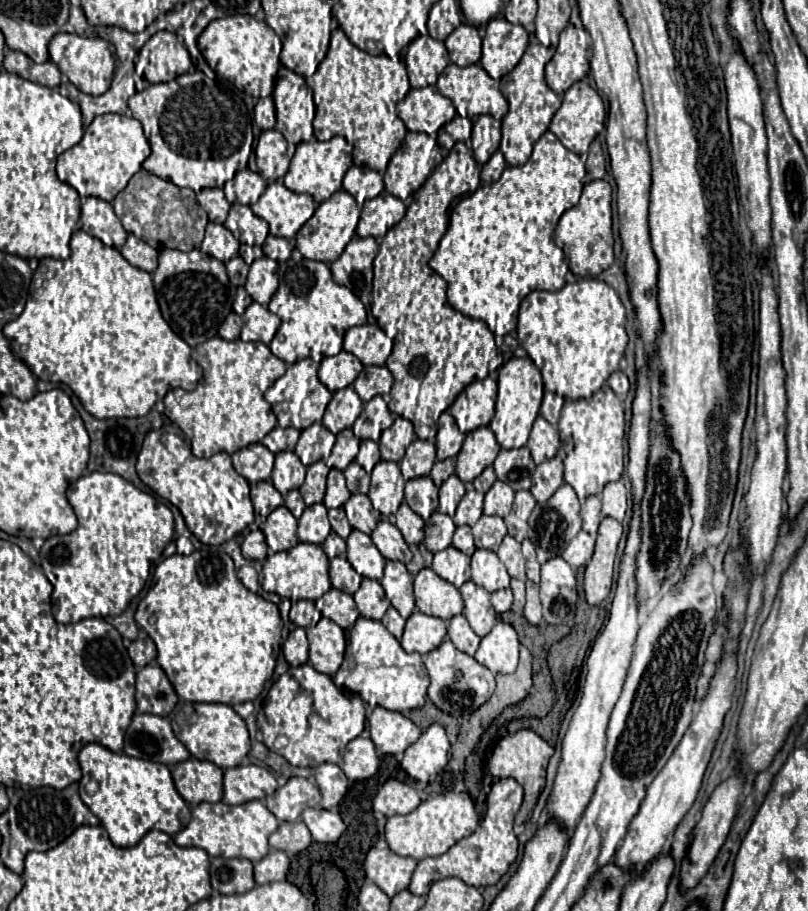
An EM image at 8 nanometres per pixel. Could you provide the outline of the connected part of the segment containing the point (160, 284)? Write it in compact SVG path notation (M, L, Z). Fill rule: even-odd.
M162 250L160 264L152 272L152 280L164 320L182 340L186 340L190 348L218 336L218 328L232 312L232 302L236 296L236 288L230 284L226 268L220 260L214 260L200 250Z

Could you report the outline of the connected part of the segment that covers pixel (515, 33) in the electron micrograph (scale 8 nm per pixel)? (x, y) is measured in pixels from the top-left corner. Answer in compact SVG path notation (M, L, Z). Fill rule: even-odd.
M494 18L486 26L482 40L482 68L500 80L506 72L514 70L528 46L528 32L520 24L510 24L506 18Z

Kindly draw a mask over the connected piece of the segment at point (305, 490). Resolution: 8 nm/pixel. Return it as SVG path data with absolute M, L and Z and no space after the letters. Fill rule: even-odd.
M322 460L308 466L306 482L300 486L300 494L302 494L304 502L306 502L306 506L312 506L312 504L318 504L318 502L324 500L328 470L330 468L326 468L326 464Z

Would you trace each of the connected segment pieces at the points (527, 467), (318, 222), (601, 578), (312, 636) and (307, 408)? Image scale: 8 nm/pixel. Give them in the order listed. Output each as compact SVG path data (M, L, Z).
M528 446L516 450L500 450L498 458L494 460L498 480L508 484L512 490L528 490L532 484L534 468L536 464L530 456Z
M338 190L326 202L322 202L316 208L314 216L298 230L296 248L308 260L320 260L320 262L330 264L344 252L346 244L354 238L358 218L360 218L360 208L358 208L356 200L346 190Z
M604 518L598 528L594 556L588 562L586 576L584 576L584 592L590 606L600 604L610 594L614 558L618 552L620 538L622 538L622 524L616 520Z
M320 618L314 628L306 630L310 642L310 664L328 676L334 676L342 664L346 638L344 630L328 618Z
M304 358L292 366L288 366L286 374L282 378L278 378L266 392L264 398L270 402L272 412L278 418L278 426L280 428L296 428L296 430L304 430L308 426L312 426L314 422L322 420L322 414L332 398L332 392L318 380L318 366L314 360Z

